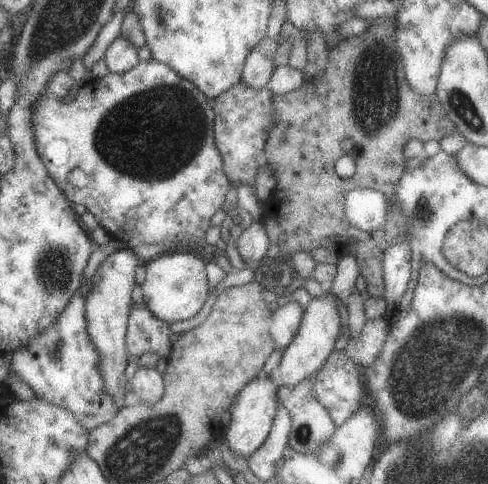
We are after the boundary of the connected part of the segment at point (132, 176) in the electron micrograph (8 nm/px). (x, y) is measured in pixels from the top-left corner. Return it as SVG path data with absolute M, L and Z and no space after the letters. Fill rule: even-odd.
M152 58L138 61L122 74L107 73L105 76L88 80L76 90L73 97L74 100L69 104L62 104L59 102L60 99L42 94L33 103L31 112L31 127L36 152L66 200L71 205L82 204L85 206L86 211L96 217L98 224L104 228L110 238L123 243L126 249L132 249L140 242L146 244L173 242L184 249L201 245L204 233L210 230L210 217L219 210L224 195L229 189L228 179L222 170L221 156L213 141L212 100L206 98L188 80L180 78L169 66L157 63Z

